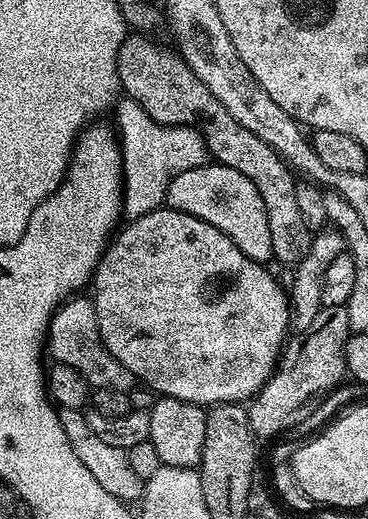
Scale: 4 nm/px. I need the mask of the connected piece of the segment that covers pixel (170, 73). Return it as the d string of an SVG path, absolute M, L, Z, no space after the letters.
M130 35L120 47L118 83L121 92L127 98L135 100L156 123L197 126L207 143L211 158L217 164L232 167L236 171L240 171L240 175L248 175L248 179L252 179L252 183L256 183L256 191L260 191L260 199L264 199L264 207L268 211L273 260L275 262L278 260L280 264L289 265L289 267L297 266L308 254L312 230L306 225L304 215L300 215L300 206L296 204L295 174L272 146L264 139L258 138L252 131L242 127L228 113L223 103L220 103L219 99L216 99L216 96L208 91L208 87L193 74L193 71L189 69L177 52L169 53L164 46L157 45L156 42L150 40L154 39L146 35Z

